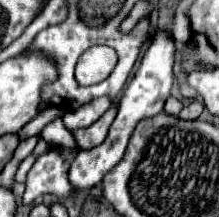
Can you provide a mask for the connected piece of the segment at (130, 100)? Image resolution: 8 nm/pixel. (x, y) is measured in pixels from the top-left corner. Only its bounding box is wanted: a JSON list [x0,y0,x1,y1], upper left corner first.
[70,31,176,189]

